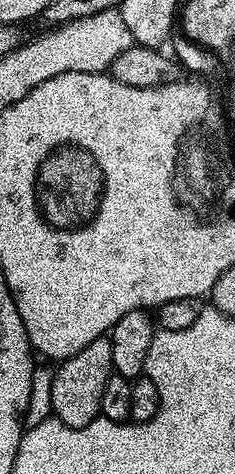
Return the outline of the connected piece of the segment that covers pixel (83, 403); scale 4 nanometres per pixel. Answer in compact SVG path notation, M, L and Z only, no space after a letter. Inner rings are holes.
M108 335L95 338L95 342L87 342L79 354L71 354L71 358L60 361L53 372L53 381L49 384L49 404L53 407L52 415L72 428L87 426L101 415L99 401L103 399L103 386L107 386L107 378L114 375L111 358L111 342Z

